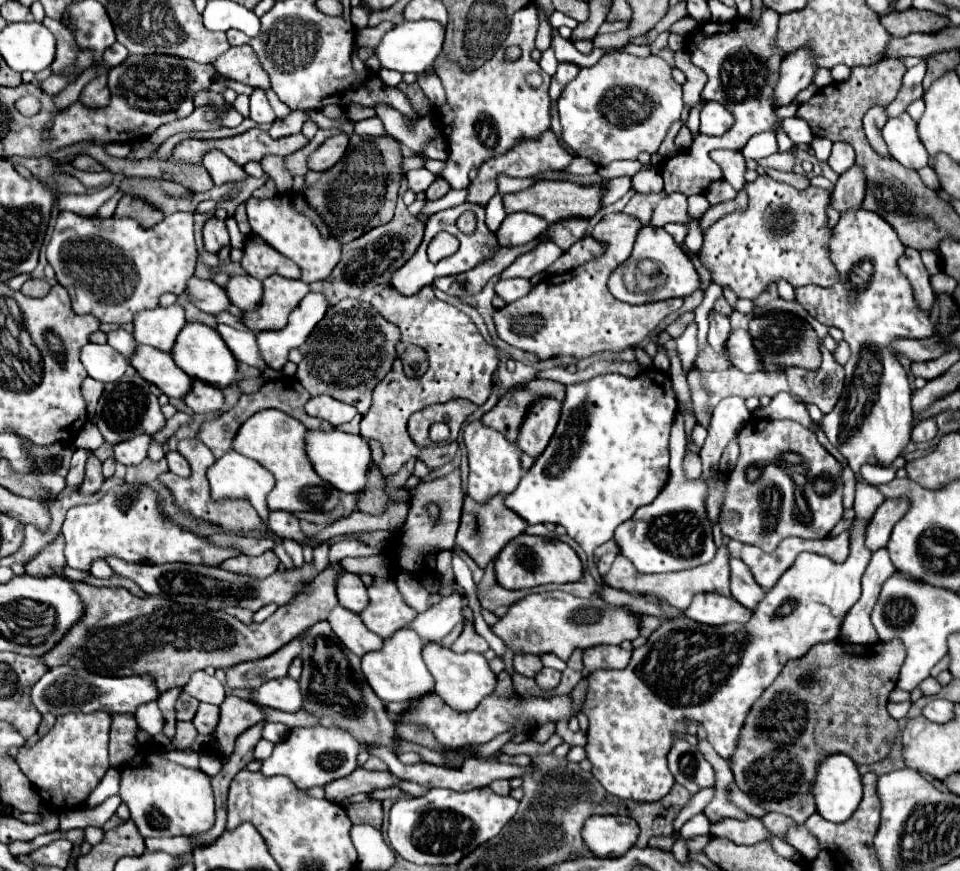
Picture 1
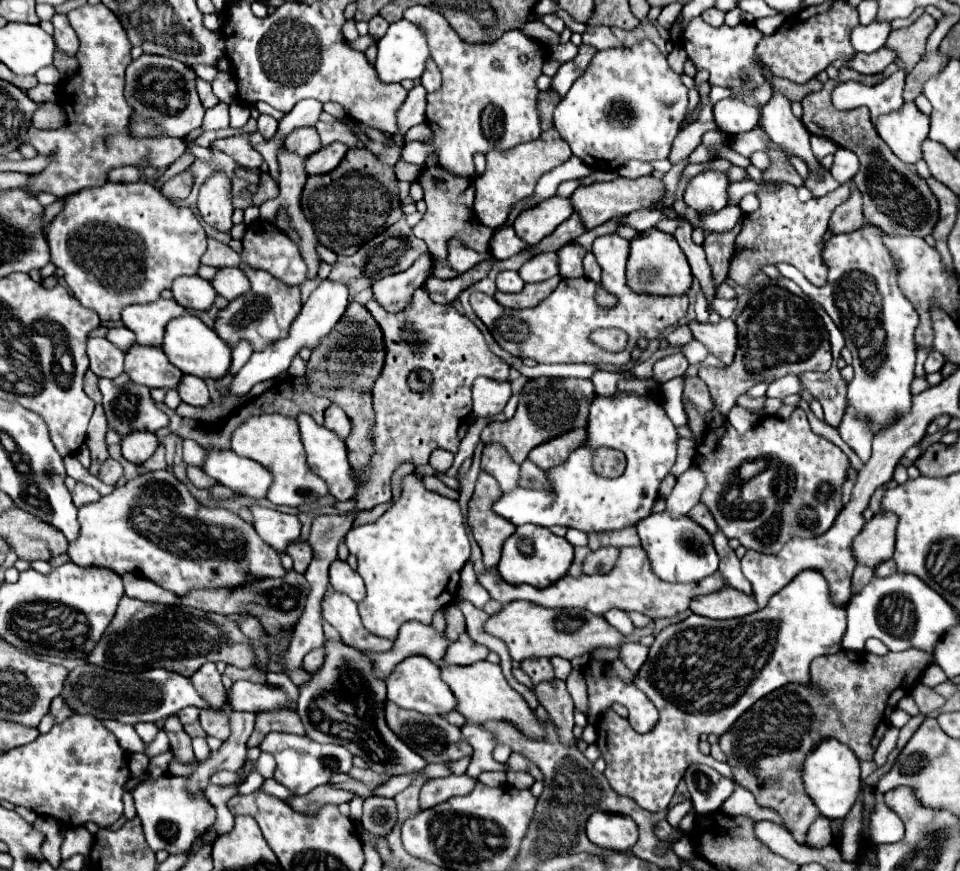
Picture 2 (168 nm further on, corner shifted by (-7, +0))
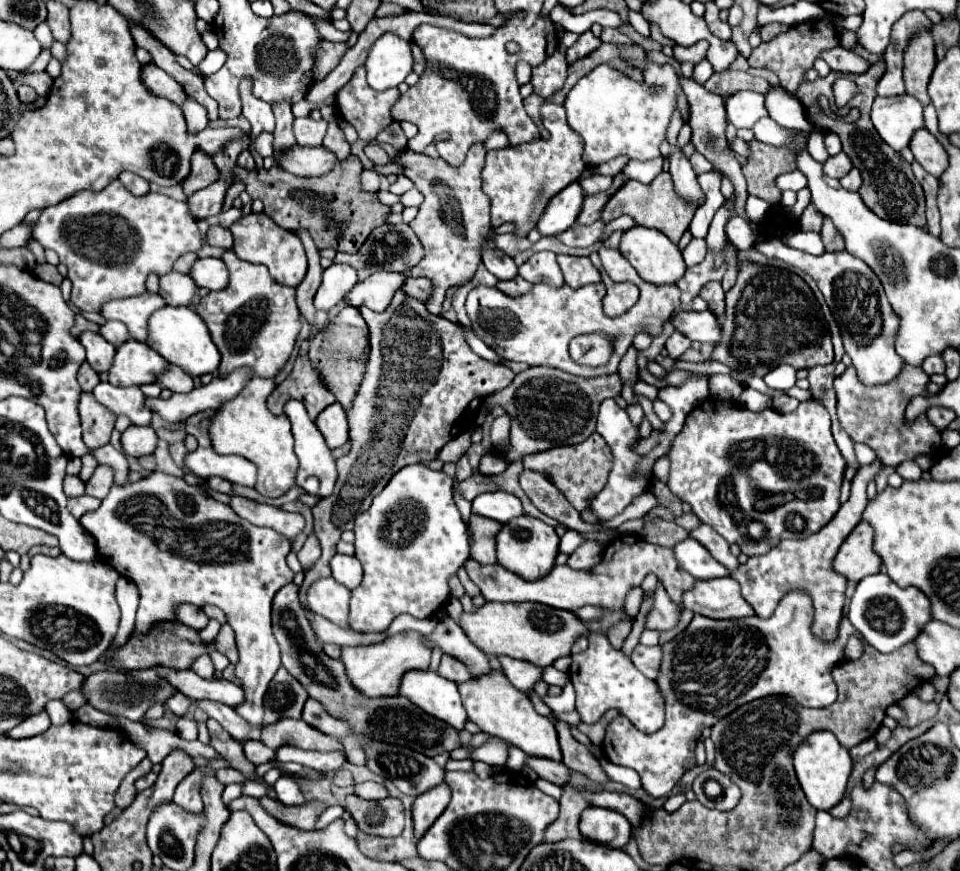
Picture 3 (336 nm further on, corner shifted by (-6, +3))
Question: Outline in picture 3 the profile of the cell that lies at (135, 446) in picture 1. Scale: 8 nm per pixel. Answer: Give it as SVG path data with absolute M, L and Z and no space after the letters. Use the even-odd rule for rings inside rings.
M127 427L121 435L121 445L125 455L131 457L143 457L143 455L151 455L157 447L157 435L153 431L153 427Z

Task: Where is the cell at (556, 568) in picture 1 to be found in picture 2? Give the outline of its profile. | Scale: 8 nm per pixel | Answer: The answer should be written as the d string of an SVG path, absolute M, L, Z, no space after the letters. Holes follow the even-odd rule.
M526 524L518 526L516 532L506 540L498 572L508 584L532 584L536 588L544 588L566 576L572 562L574 562L574 546L566 538L552 534L548 528Z

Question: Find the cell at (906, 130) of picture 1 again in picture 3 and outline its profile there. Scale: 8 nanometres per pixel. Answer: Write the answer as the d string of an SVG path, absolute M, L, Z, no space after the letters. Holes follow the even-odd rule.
M907 93L899 97L875 97L871 121L879 137L895 151L901 151L909 145L911 135L923 127L923 105Z

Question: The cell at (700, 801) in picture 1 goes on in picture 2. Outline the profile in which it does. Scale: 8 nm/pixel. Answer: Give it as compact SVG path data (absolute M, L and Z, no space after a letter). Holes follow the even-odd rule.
M684 800L684 802L676 804L676 806L668 812L668 822L670 822L674 828L678 828L680 822L682 822L682 818L684 818L690 810L692 810L692 802L690 802L690 800Z

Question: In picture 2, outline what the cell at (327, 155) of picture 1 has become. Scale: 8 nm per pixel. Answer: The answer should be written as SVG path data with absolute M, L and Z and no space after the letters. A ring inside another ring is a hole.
M342 142L322 146L318 152L314 152L312 156L306 158L306 172L308 174L332 172L332 168L336 168L336 164L340 164L340 160L344 158L346 150L348 150L348 146Z

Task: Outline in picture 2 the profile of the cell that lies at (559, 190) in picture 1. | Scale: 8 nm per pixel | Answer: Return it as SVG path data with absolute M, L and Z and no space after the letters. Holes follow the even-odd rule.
M618 176L616 180L610 182L594 182L590 186L578 186L576 192L570 196L574 212L580 216L584 228L596 228L602 222L610 220L612 216L626 216L632 210L640 210L644 206L648 206L650 202L656 202L662 198L662 182L652 178L652 176L642 176L636 180L628 180Z

